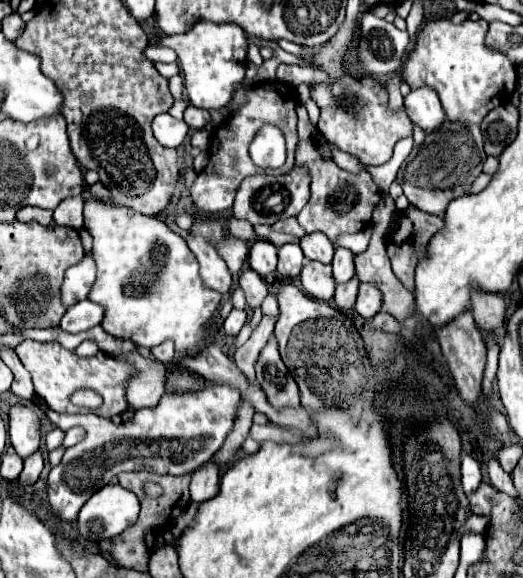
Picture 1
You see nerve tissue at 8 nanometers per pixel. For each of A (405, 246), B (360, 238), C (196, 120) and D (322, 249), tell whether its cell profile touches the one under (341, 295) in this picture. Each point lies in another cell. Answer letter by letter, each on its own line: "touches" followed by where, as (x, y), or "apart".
A: apart
B: apart
C: apart
D: apart

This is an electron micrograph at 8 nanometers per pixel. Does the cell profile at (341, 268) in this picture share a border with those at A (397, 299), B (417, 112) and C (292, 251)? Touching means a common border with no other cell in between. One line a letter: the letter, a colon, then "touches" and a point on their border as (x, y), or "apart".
A: touches (354, 265)
B: apart
C: apart

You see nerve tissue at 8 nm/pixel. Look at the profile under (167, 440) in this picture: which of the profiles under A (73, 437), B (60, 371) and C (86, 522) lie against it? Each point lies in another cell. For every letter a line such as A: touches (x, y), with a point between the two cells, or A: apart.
A: touches (82, 439)
B: touches (79, 413)
C: touches (89, 498)

